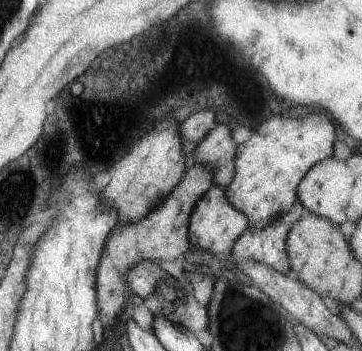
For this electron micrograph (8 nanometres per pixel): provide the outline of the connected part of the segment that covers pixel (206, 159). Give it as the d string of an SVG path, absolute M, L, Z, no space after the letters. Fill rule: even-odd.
M224 124L210 129L193 148L192 160L206 165L212 173L212 184L223 189L233 177L236 146L232 143L231 129Z

